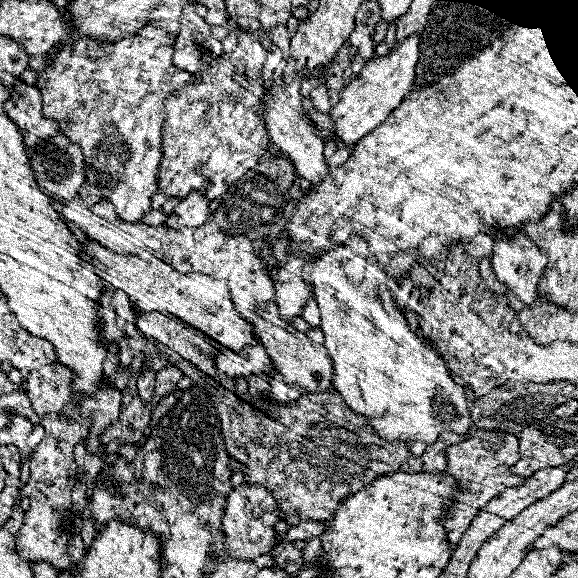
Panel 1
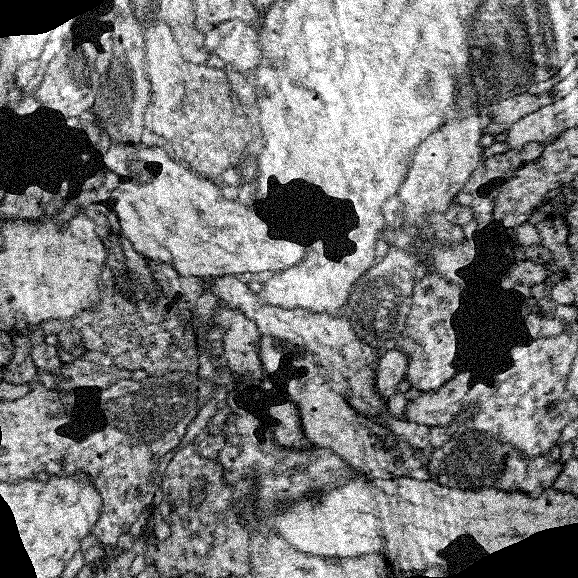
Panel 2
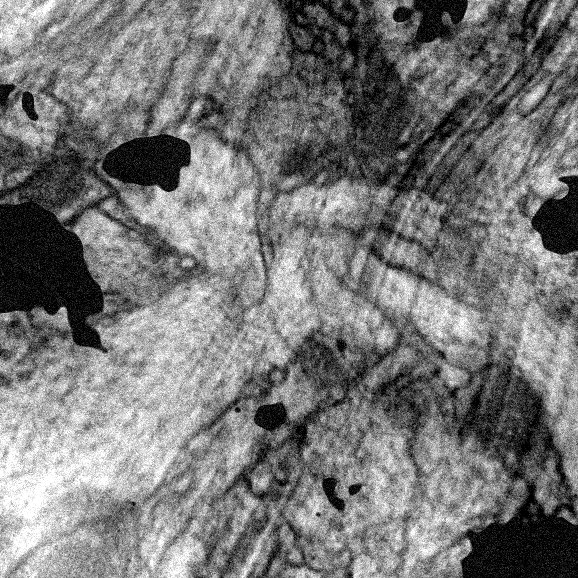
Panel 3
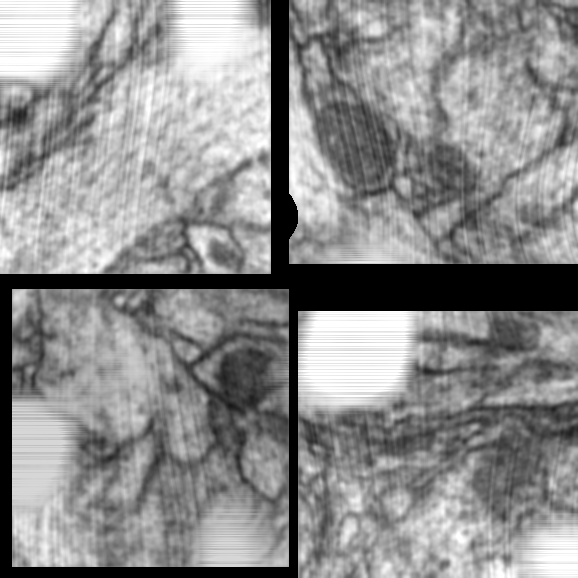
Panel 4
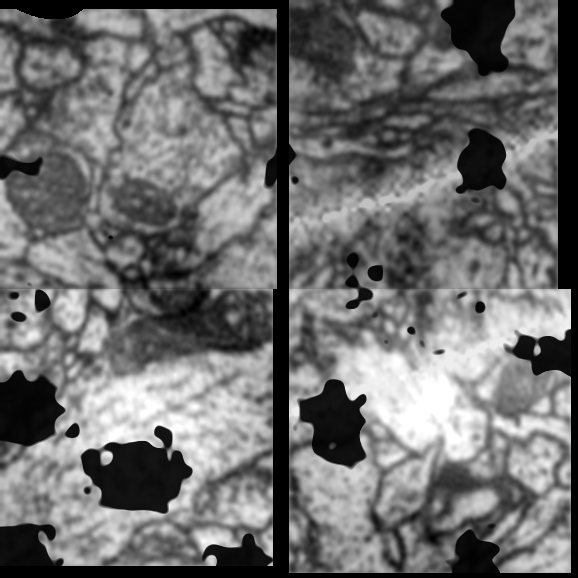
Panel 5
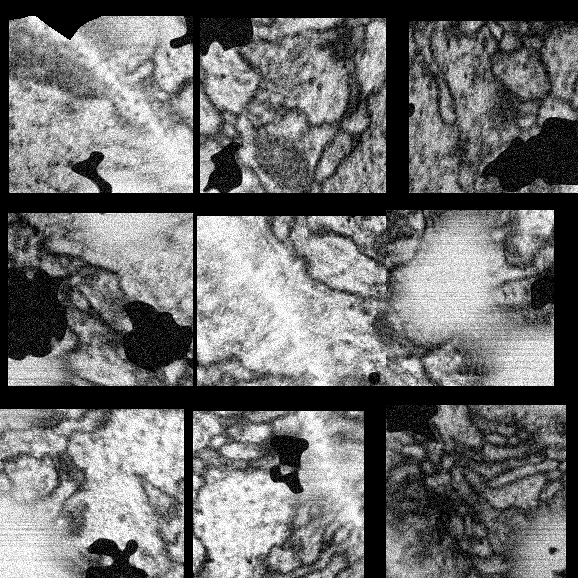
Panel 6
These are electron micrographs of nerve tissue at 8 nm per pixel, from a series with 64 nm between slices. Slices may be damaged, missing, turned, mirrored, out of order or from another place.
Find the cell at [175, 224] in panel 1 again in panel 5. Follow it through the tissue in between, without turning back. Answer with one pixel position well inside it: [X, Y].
[127, 251]

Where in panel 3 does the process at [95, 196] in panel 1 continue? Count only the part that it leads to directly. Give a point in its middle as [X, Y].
[462, 397]

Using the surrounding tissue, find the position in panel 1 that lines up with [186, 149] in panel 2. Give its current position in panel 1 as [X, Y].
[452, 362]

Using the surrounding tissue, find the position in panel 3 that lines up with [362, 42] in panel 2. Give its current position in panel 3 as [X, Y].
[79, 425]

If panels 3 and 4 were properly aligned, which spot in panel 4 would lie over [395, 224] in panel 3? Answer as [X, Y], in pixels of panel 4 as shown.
[480, 377]

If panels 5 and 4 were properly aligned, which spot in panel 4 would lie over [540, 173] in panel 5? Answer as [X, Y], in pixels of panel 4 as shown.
[567, 499]

